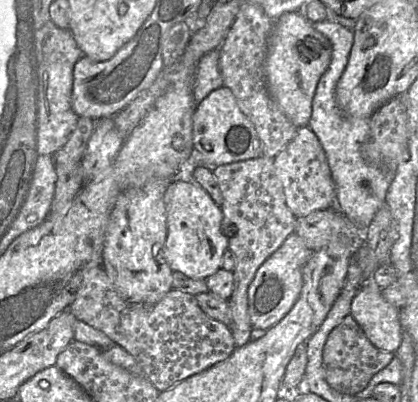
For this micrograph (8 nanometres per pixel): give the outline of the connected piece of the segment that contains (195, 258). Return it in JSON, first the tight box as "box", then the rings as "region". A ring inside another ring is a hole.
{"box":[163,179,228,280],"region":[[[174,179],[164,194],[167,211],[167,237],[163,255],[175,272],[189,278],[205,280],[221,268],[223,253],[228,247],[228,239],[221,226],[221,208],[210,195],[193,180]]]}

